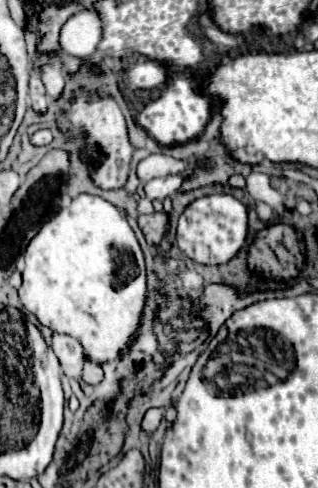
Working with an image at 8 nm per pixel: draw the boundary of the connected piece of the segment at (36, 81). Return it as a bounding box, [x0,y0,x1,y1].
[29,69,47,115]

